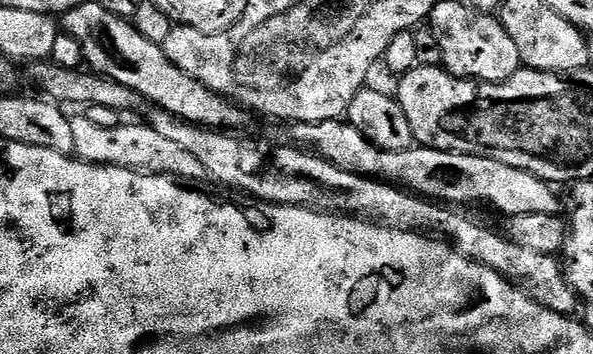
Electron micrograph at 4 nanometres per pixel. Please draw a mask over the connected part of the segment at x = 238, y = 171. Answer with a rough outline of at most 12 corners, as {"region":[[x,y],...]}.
{"region":[[45,60],[49,100],[135,109],[211,182],[274,205],[449,241],[541,305],[569,310],[555,254],[290,143],[241,141],[129,85]]}

